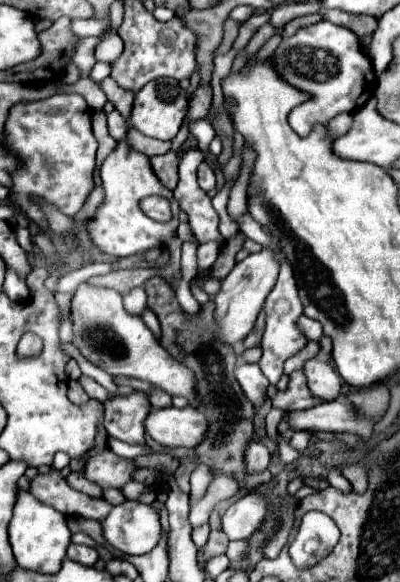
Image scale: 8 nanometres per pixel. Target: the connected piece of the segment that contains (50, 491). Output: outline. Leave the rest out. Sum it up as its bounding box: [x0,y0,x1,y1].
[26,468,112,522]

